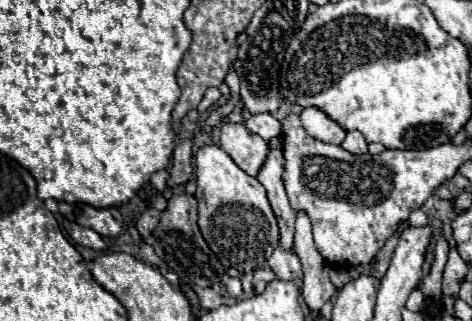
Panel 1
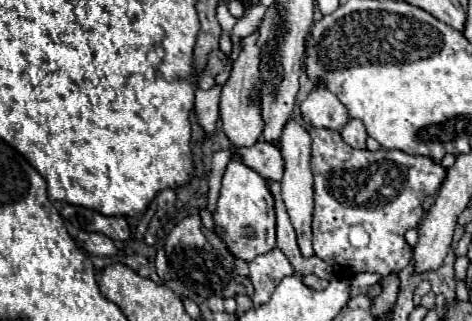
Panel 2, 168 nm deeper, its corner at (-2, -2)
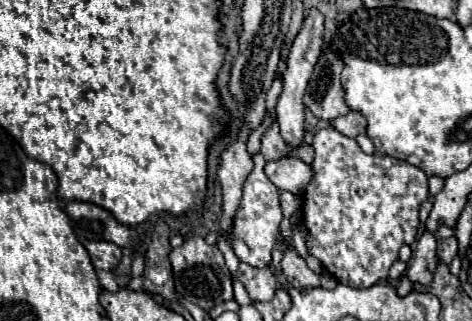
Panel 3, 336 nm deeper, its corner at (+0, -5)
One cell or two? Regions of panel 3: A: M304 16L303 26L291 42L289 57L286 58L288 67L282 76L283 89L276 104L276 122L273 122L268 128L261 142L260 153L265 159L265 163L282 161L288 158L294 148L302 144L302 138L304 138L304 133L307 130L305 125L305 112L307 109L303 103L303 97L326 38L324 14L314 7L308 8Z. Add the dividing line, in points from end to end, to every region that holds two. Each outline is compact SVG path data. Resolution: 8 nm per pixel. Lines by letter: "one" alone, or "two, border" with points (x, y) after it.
A: two, border (276, 121), (280, 135), (293, 149)

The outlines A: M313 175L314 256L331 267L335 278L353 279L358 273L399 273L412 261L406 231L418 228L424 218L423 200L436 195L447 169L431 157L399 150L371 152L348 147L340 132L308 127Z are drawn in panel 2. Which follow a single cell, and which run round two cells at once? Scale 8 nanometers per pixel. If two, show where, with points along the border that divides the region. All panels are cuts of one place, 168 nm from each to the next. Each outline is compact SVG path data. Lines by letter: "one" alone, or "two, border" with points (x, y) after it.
A: one

